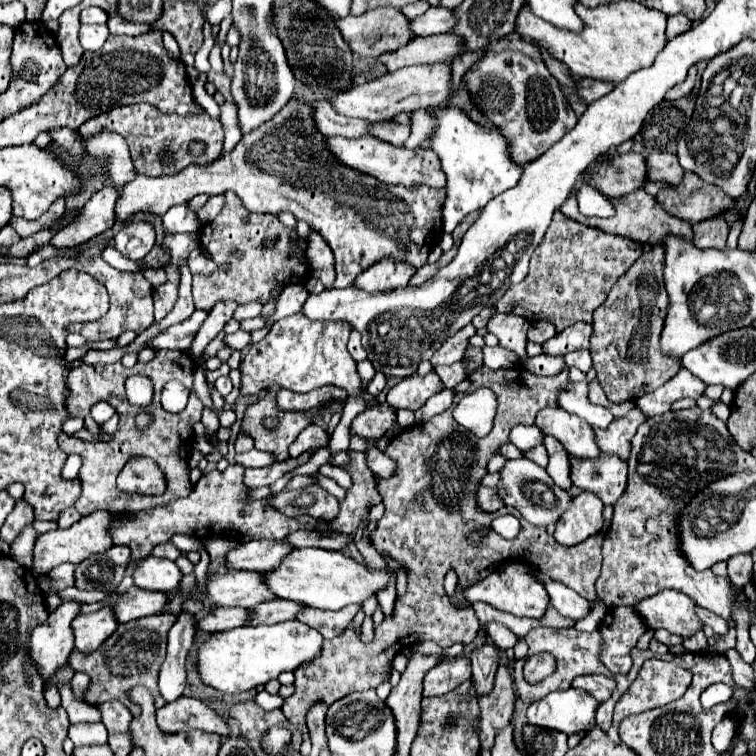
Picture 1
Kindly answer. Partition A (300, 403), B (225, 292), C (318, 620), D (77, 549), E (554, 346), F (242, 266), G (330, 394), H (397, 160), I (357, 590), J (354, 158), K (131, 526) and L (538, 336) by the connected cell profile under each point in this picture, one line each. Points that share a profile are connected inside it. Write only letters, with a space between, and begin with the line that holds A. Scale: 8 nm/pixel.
A G
B F
C
D
E
H J
I
K
L

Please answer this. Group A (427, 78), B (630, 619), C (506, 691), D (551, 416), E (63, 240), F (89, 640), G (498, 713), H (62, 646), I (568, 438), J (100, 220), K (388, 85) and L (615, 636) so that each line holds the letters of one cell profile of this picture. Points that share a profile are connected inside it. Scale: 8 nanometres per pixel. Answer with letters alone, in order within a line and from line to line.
A K
B L
C G
D I
E J
F
H

